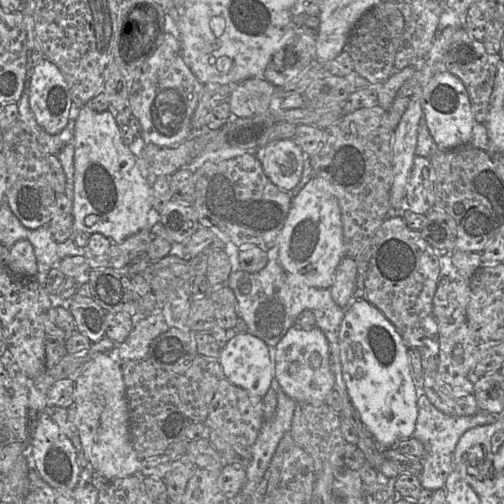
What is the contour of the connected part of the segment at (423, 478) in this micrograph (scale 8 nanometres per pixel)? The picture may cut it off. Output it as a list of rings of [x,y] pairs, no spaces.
[[[425,394],[417,397],[418,416],[413,436],[424,446],[422,471],[418,478],[425,489],[432,491],[444,488],[446,479],[452,471],[453,452],[459,438],[469,429],[490,424],[499,418],[497,413],[479,412],[471,416],[449,416],[438,410]]]

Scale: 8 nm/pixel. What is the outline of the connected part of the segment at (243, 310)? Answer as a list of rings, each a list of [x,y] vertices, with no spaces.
[[[270,258],[267,265],[257,273],[247,273],[243,270],[231,272],[226,285],[231,288],[235,294],[237,299],[238,315],[246,322],[248,332],[262,339],[269,347],[276,347],[287,331],[294,326],[295,320],[301,312],[305,310],[312,311],[316,317],[316,327],[324,333],[328,341],[331,371],[335,378],[334,389],[336,389],[338,394],[344,395],[344,397],[350,401],[342,376],[339,349],[339,331],[345,309],[339,307],[334,302],[330,289],[314,288],[302,284],[294,277],[288,275],[276,258]]]

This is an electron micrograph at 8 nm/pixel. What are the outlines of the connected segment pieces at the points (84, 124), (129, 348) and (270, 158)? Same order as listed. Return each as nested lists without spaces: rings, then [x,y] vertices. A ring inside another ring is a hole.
[[[89,105],[82,106],[74,131],[75,187],[73,201],[74,231],[101,233],[112,243],[120,244],[148,228],[156,214],[153,208],[152,179],[144,160],[137,157],[123,141],[120,127],[110,111],[98,112]]]
[[[155,311],[144,318],[135,320],[129,336],[117,345],[115,358],[119,362],[148,358],[153,340],[169,328],[161,311]]]
[[[293,139],[271,142],[259,149],[257,158],[270,181],[291,192],[301,181],[305,154]]]

